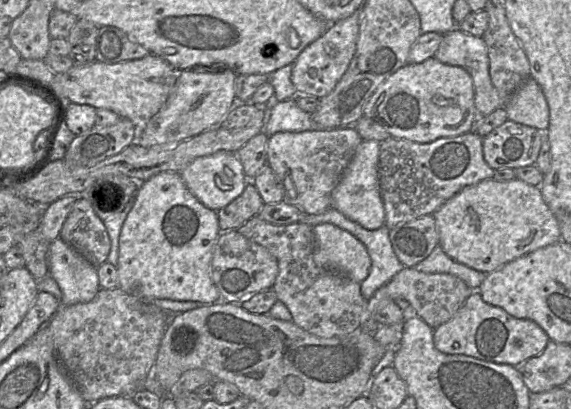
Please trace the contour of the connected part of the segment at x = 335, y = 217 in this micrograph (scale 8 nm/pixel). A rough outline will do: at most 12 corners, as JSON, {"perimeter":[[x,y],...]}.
{"perimeter":[[334,208],[303,214],[311,227],[334,224],[365,246],[371,259],[360,283],[366,300],[404,268],[386,226],[365,229]]}

